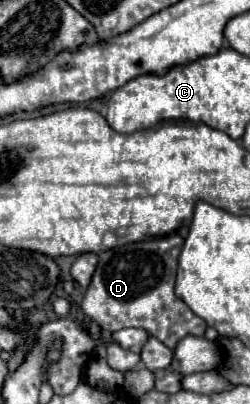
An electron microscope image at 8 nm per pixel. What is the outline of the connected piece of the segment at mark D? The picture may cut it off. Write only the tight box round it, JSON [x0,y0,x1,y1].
[82,234,206,350]

